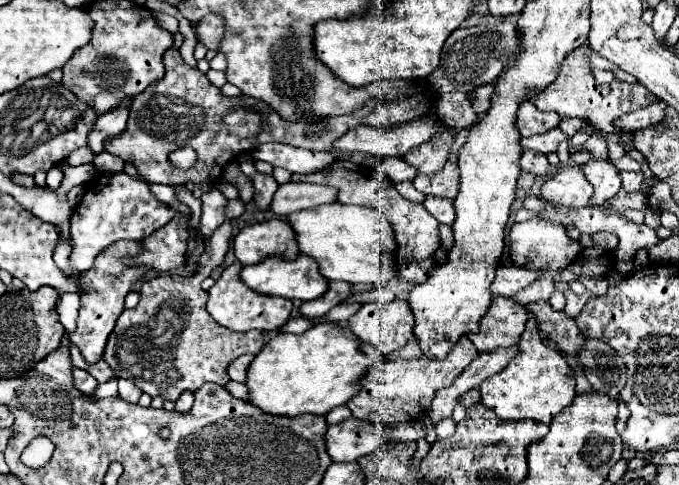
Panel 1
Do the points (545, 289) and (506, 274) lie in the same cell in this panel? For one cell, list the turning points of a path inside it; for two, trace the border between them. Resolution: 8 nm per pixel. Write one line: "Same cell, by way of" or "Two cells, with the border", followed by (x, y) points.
Two cells, with the border (513, 298), (513, 295), (533, 284), (534, 280), (539, 279)

